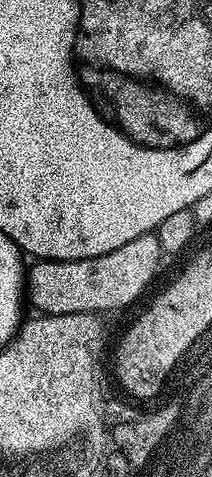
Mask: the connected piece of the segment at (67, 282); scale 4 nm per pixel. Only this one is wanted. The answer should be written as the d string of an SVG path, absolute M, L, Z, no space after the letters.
M147 232L126 246L118 246L118 250L110 250L110 254L102 254L85 260L36 260L26 272L26 296L32 299L37 313L46 316L61 316L62 314L78 314L79 312L119 312L133 307L132 303L147 290L160 268L160 243L155 234Z

